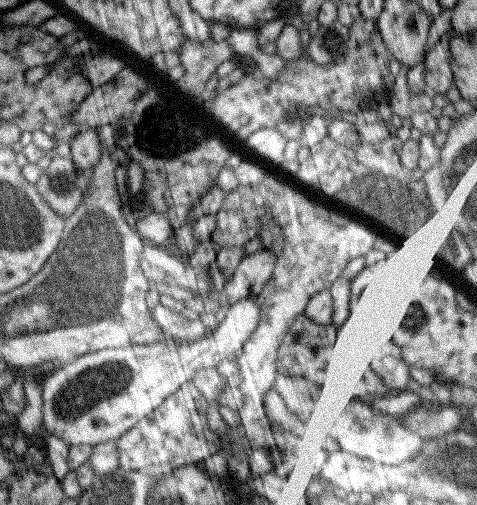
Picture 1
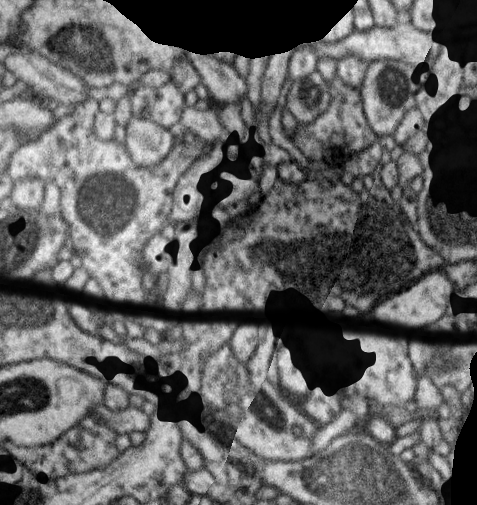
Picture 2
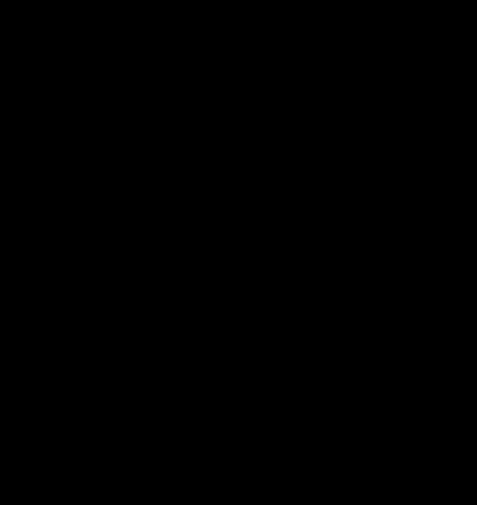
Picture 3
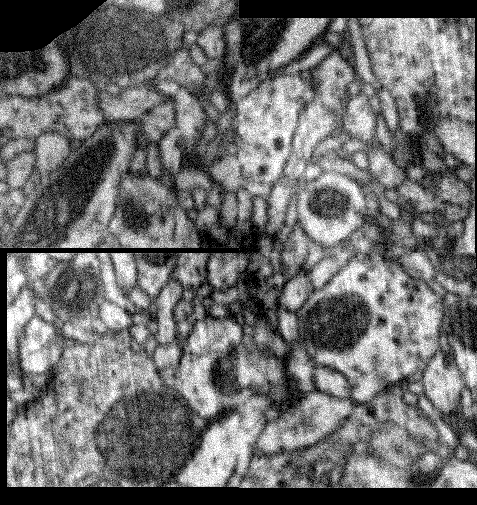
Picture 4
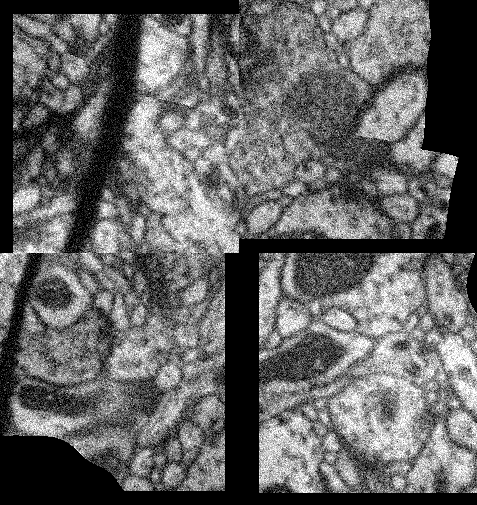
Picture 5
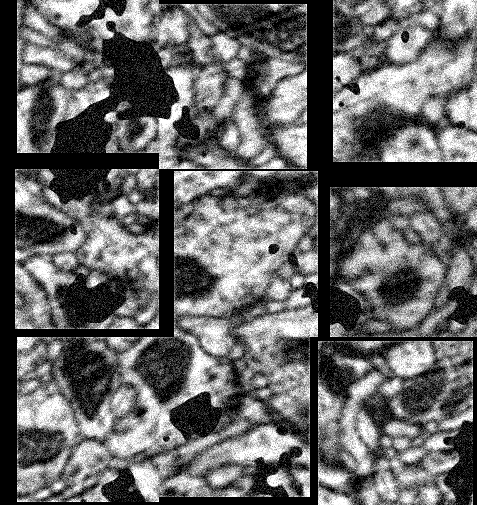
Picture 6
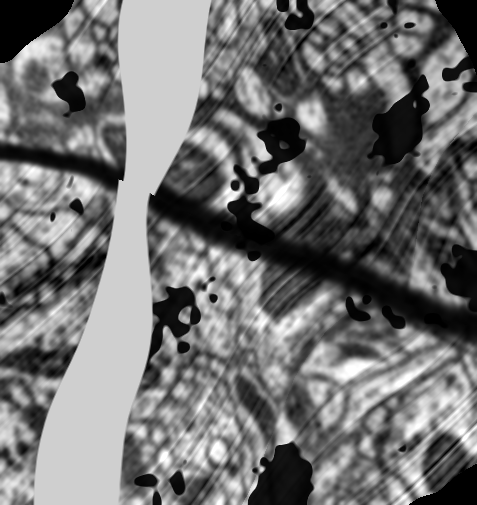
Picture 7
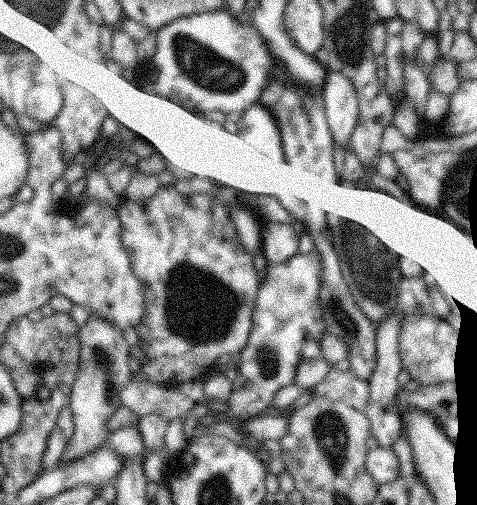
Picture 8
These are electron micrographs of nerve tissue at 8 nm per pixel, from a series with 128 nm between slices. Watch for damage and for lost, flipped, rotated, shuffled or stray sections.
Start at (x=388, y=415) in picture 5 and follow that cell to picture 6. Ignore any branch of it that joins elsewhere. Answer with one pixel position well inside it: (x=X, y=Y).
(x=23, y=445)

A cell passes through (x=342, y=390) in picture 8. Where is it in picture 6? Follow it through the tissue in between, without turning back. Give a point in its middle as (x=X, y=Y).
(x=87, y=372)

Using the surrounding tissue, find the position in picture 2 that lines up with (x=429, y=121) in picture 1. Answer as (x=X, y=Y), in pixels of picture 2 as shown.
(x=416, y=145)

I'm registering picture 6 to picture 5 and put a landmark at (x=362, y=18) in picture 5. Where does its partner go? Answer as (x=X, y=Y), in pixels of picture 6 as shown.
(x=390, y=486)

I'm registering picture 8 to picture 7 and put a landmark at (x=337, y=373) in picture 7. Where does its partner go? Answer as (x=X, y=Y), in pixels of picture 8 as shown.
(x=159, y=414)

